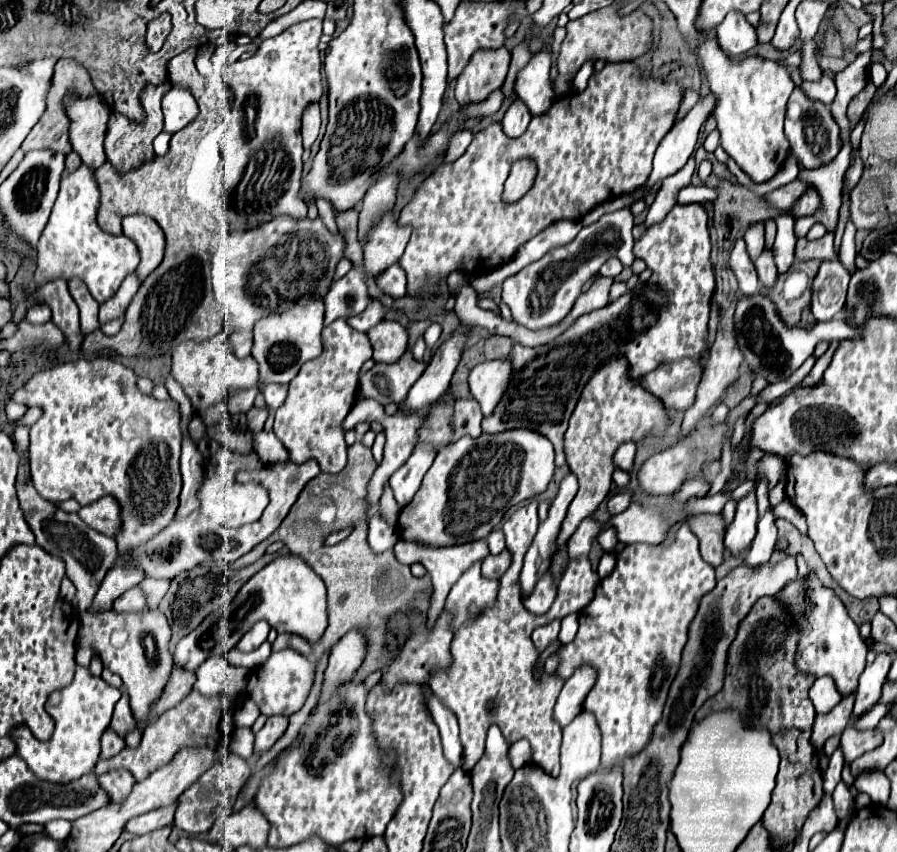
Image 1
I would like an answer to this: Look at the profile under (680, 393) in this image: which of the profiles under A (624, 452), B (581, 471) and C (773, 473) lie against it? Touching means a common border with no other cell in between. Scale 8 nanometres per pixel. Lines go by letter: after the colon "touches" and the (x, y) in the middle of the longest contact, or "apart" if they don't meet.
A: apart
B: touches (654, 396)
C: apart

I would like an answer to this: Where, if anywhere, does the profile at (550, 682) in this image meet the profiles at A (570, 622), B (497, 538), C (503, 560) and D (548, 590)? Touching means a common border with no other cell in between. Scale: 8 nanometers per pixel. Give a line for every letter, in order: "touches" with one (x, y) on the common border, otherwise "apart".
A: touches (569, 614)
B: touches (504, 536)
C: touches (510, 562)
D: touches (540, 613)

